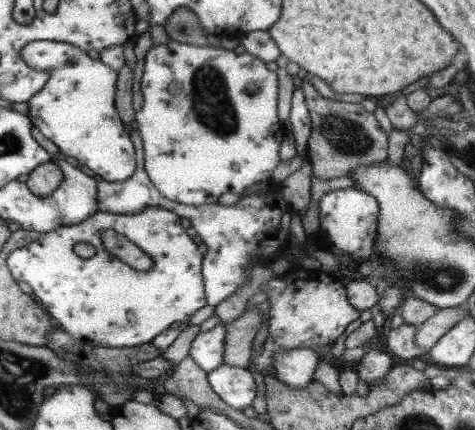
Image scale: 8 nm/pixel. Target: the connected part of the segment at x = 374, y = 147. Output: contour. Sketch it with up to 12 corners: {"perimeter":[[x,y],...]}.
{"perimeter":[[301,88],[315,176],[387,160],[388,135],[365,106]]}

